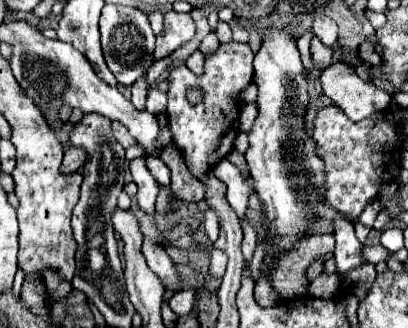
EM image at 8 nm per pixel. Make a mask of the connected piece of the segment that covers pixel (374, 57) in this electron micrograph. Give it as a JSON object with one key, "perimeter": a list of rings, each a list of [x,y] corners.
{"perimeter":[[[365,42],[360,46],[359,56],[372,66],[377,66],[381,63],[380,54],[377,52],[375,46],[370,42]]]}

